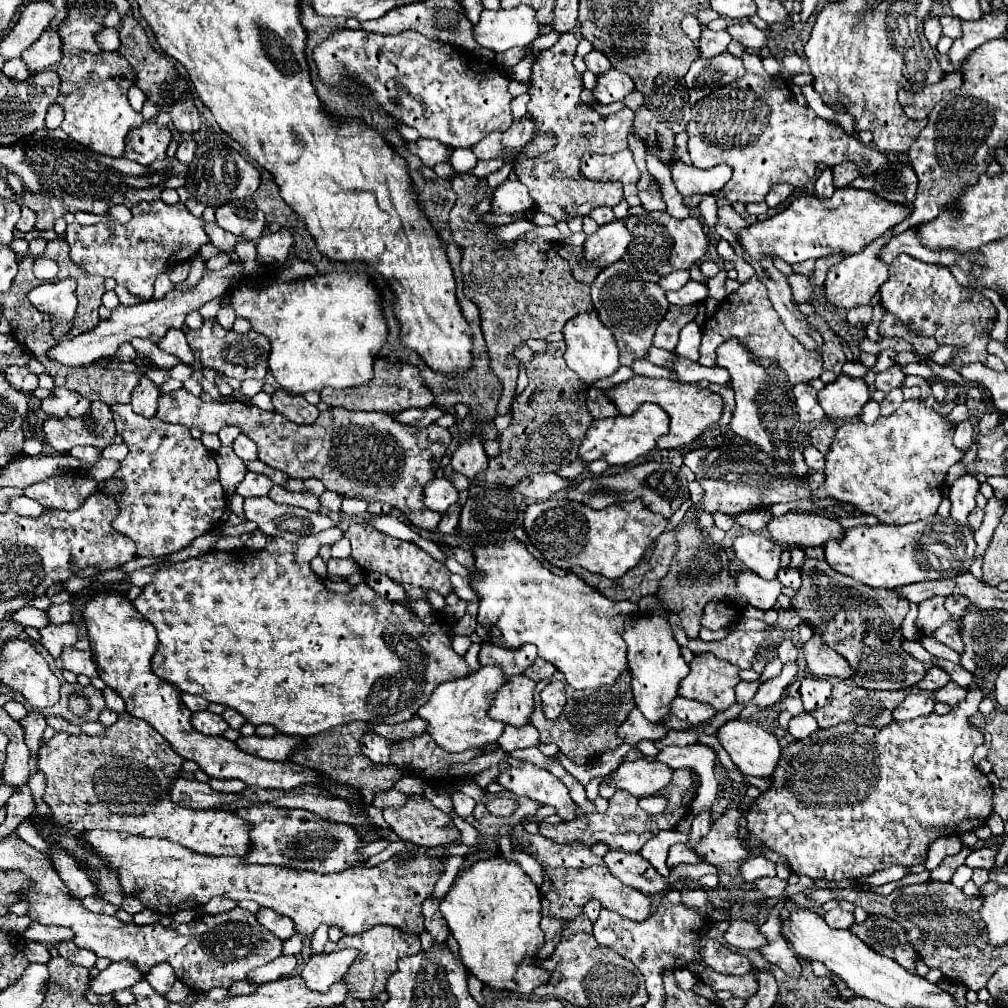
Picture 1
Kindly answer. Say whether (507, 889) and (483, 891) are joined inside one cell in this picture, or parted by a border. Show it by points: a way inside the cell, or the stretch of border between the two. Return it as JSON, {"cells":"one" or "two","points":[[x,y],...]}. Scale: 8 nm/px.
{"cells":"one","points":[[495,898]]}

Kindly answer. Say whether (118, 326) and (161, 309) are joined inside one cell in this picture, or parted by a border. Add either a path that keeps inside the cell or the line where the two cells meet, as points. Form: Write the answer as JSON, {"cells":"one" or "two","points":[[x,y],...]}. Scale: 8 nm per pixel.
{"cells":"one","points":[[136,317]]}

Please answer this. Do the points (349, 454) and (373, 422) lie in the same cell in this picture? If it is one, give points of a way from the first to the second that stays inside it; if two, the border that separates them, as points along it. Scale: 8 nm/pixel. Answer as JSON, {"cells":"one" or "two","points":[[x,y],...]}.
{"cells":"one","points":[[363,437]]}

